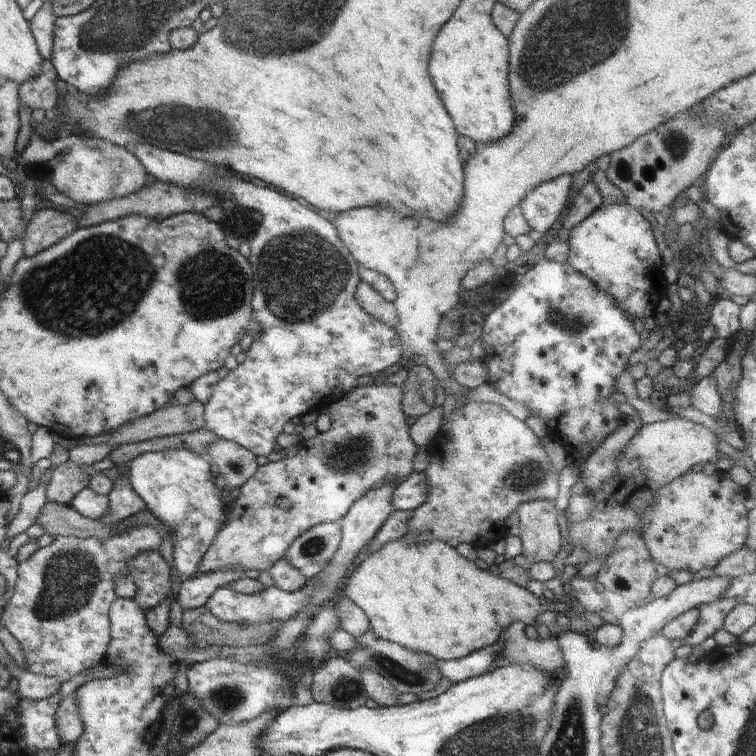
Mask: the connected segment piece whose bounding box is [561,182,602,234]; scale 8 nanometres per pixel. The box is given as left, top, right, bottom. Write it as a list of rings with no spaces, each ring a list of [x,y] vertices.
[[[588,182],[571,202],[570,209],[567,210],[568,213],[563,218],[561,231],[564,234],[568,234],[600,205],[602,205],[602,197],[598,192],[598,188],[592,182]]]

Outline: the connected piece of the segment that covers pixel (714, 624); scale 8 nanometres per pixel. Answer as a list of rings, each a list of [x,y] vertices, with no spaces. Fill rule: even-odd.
[[[724,599],[709,603],[699,608],[699,619],[694,625],[693,631],[685,638],[683,644],[696,647],[707,638],[714,636],[722,628],[722,621],[740,600]]]

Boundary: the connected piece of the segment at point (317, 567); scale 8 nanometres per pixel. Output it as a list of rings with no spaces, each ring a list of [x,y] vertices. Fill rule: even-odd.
[[[338,521],[320,523],[298,536],[287,550],[288,559],[308,580],[323,571],[339,549],[342,529]]]

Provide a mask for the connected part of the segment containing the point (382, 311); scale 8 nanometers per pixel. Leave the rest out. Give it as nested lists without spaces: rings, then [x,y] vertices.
[[[360,281],[360,283],[355,286],[354,295],[357,303],[367,313],[370,313],[374,318],[385,322],[392,328],[397,328],[399,320],[393,302],[382,298],[377,290],[374,290],[374,288],[364,281]]]

